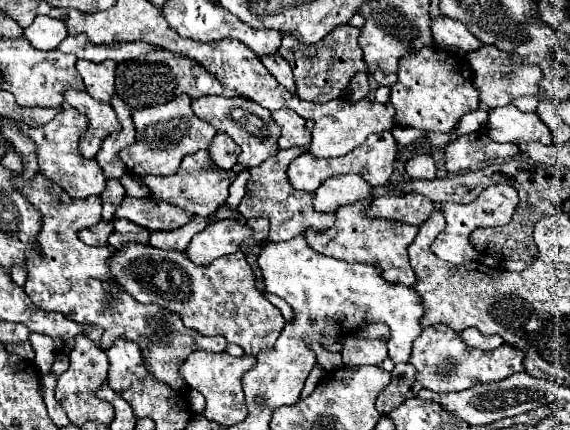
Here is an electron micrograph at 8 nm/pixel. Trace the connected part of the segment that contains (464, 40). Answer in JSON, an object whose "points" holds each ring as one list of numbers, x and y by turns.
{"points":[[438,17,432,19,432,33,434,33,434,41,438,45,456,45,464,51,476,51,482,47,480,39,476,39,466,25,448,19,448,17]]}

